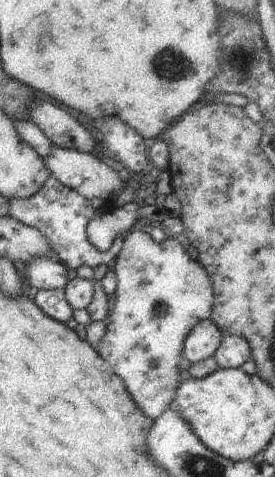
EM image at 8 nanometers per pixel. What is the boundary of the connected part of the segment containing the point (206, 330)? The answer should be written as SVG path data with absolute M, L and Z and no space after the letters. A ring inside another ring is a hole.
M209 319L197 323L195 327L191 327L191 331L183 339L182 358L190 364L209 357L213 358L213 353L221 343L221 337L221 333Z

